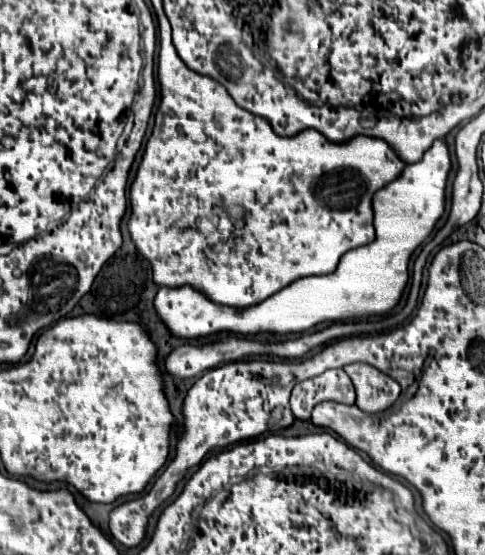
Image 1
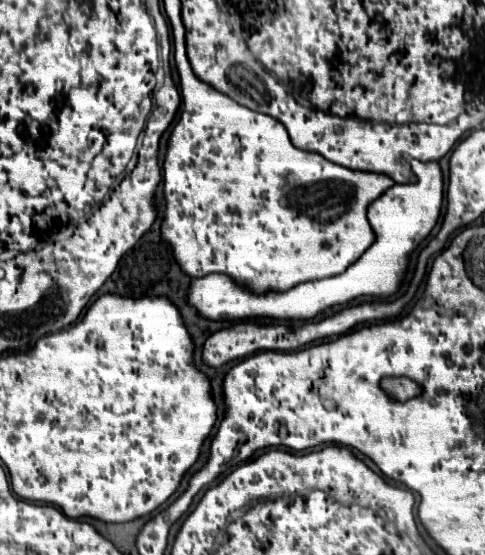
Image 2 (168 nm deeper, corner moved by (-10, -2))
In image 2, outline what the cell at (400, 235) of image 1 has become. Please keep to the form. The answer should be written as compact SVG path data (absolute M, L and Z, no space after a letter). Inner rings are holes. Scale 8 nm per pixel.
M410 162L416 182L394 184L368 208L368 220L376 234L376 242L342 274L330 276L316 282L304 282L286 292L252 294L246 288L238 288L228 276L208 274L204 278L194 278L188 288L188 304L196 308L200 318L216 322L238 322L238 320L312 320L324 310L348 304L360 296L388 298L396 294L406 276L410 254L430 236L442 210L444 198L444 176L438 162Z

